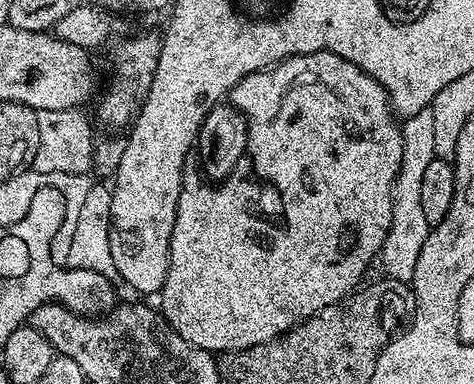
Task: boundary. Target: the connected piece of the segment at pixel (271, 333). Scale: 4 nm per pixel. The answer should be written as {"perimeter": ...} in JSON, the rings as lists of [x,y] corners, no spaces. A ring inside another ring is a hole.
{"perimeter":[[[316,51],[307,53],[305,57],[288,57],[284,61],[279,61],[277,65],[271,65],[268,69],[256,71],[240,79],[240,83],[232,87],[232,91],[228,94],[228,101],[246,119],[245,153],[229,176],[215,185],[204,180],[197,160],[187,160],[186,167],[182,171],[180,199],[176,207],[176,223],[172,227],[170,266],[160,294],[160,300],[162,300],[160,312],[166,318],[167,325],[176,331],[176,335],[215,355],[235,353],[281,337],[282,334],[289,333],[291,329],[296,328],[300,322],[324,311],[324,307],[337,305],[338,302],[346,300],[363,284],[362,276],[365,275],[366,268],[373,261],[375,264],[376,258],[381,254],[382,244],[392,221],[394,180],[400,171],[402,158],[402,127],[396,120],[389,93],[384,87],[380,87],[380,83],[376,83],[376,79],[372,79],[372,75],[356,67],[356,63],[348,63],[348,59],[335,53]],[[345,205],[354,205],[354,225],[346,225]]]}

